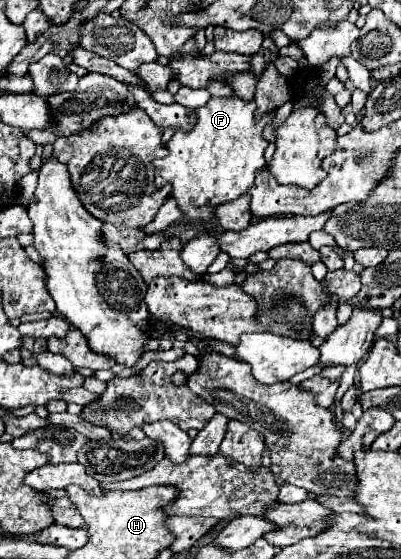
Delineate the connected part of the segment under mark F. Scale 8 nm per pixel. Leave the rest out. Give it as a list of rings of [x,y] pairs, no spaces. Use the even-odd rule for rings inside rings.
[[[238,95],[210,97],[210,101],[194,111],[196,123],[192,129],[176,129],[174,137],[166,143],[170,155],[156,159],[156,187],[172,183],[172,197],[176,197],[186,221],[208,221],[214,215],[214,207],[228,203],[244,195],[252,185],[258,169],[266,165],[264,151],[268,141],[262,131],[274,121],[276,111],[266,111],[256,119],[254,99],[244,101]],[[212,201],[212,205],[206,205]]]

